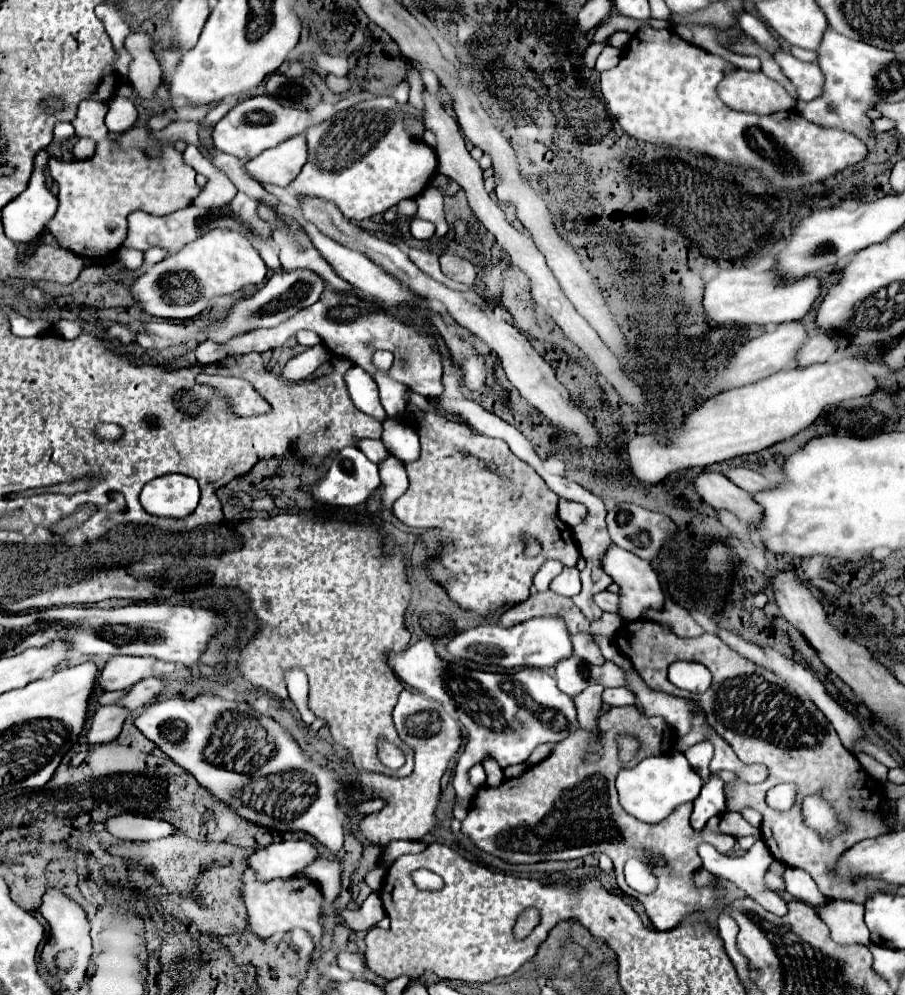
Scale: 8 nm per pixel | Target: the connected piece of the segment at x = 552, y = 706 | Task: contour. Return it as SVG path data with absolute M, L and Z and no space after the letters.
M418 640L400 654L390 654L388 662L404 684L420 690L428 698L448 698L470 718L468 726L472 728L466 730L468 736L464 752L458 758L452 780L456 794L466 800L470 800L474 794L474 788L468 784L466 772L484 756L496 758L496 762L506 768L510 764L526 762L536 746L560 742L568 734L578 730L574 700L562 694L556 688L556 680L542 668L522 668L514 672L512 678L510 674L468 670L460 664L448 664L446 668L446 662L442 662L434 654L434 646L430 640Z

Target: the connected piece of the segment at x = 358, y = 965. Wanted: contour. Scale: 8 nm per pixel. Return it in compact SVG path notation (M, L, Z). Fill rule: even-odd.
M338 952L338 966L342 970L348 970L352 972L354 976L362 978L362 972L364 972L364 958L360 954L354 954L354 952Z

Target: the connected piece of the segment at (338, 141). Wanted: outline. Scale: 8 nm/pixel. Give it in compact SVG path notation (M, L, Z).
M376 96L376 98L372 98L372 100L360 102L360 104L352 106L352 108L348 108L348 110L342 110L342 112L334 114L330 120L322 122L322 124L316 126L316 128L310 128L310 130L308 130L308 136L306 136L306 138L308 138L308 160L306 160L306 164L302 166L300 174L296 176L296 180L290 182L288 190L290 190L296 198L320 198L320 200L326 200L326 202L334 202L334 204L338 206L338 210L342 212L342 216L344 216L346 220L352 220L352 222L356 222L356 220L366 220L366 218L372 218L372 216L376 216L376 214L380 214L380 212L386 212L388 208L396 206L400 200L416 198L416 196L428 186L428 180L436 174L438 162L436 162L436 152L430 150L430 146L426 146L422 140L414 140L414 138L408 136L406 126L404 126L404 114L410 114L410 116L414 116L418 122L422 122L422 118L418 118L418 114L414 114L414 110L410 110L408 104L398 106L396 100L390 98L390 96Z

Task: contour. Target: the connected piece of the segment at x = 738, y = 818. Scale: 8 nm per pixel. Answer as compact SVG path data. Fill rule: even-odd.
M726 812L726 814L720 818L718 832L724 832L724 834L734 836L734 838L748 836L748 834L760 834L760 830L754 828L754 826L750 826L748 820L746 820L740 812Z

